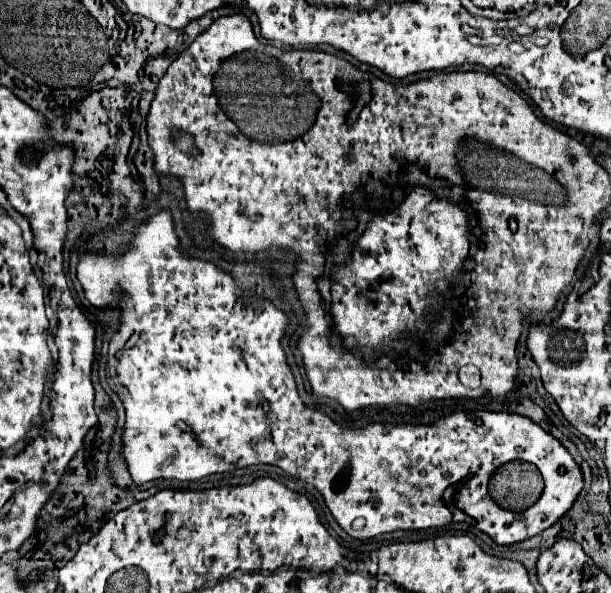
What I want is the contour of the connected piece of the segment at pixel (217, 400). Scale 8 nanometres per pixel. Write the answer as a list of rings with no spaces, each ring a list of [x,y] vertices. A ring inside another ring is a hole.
[[[168,208],[156,212],[146,222],[140,222],[136,226],[134,236],[130,238],[130,246],[124,252],[116,252],[116,254],[82,252],[80,260],[76,264],[76,276],[78,276],[78,280],[84,288],[86,300],[94,308],[98,308],[98,310],[118,310],[120,312],[120,328],[112,336],[108,350],[108,364],[116,367],[116,375],[109,379],[112,386],[116,385],[123,391],[128,390],[128,394],[130,394],[124,400],[126,424],[124,424],[124,432],[122,432],[122,458],[126,462],[126,468],[128,468],[134,484],[138,484],[138,486],[158,479],[188,482],[188,480],[198,480],[198,478],[210,476],[210,474],[222,474],[222,472],[230,472],[230,470],[238,470],[238,468],[246,468],[246,466],[254,466],[254,464],[276,464],[284,472],[292,474],[292,477],[316,486],[322,492],[322,496],[326,500],[326,506],[330,508],[330,512],[336,518],[336,522],[340,524],[340,528],[352,538],[366,540],[366,538],[374,538],[374,536],[394,532],[394,530],[400,530],[400,528],[402,530],[420,530],[420,528],[450,524],[452,522],[452,510],[448,508],[448,502],[454,502],[454,506],[458,510],[462,510],[464,514],[468,514],[470,518],[476,520],[476,526],[480,528],[480,532],[488,534],[500,546],[510,546],[510,544],[522,542],[522,540],[532,538],[532,536],[544,532],[546,528],[550,528],[556,520],[560,520],[570,510],[570,506],[574,504],[576,496],[580,494],[580,490],[584,486],[582,472],[580,472],[578,464],[572,460],[572,456],[568,454],[568,450],[552,434],[548,434],[538,424],[534,424],[530,418],[520,416],[520,414],[480,410],[478,412],[480,420],[473,420],[473,417],[468,416],[468,413],[465,414],[462,410],[458,410],[458,412],[452,412],[448,416],[438,418],[432,424],[368,424],[366,428],[350,430],[350,428],[342,428],[340,424],[330,420],[324,412],[304,406],[304,402],[298,396],[292,370],[286,362],[286,354],[282,350],[282,338],[284,338],[284,332],[286,332],[286,326],[288,326],[288,316],[282,310],[278,310],[274,304],[268,304],[266,308],[244,306],[242,300],[238,300],[236,294],[234,294],[234,278],[232,276],[228,276],[224,270],[220,270],[212,262],[204,262],[204,260],[198,260],[198,258],[188,258],[180,248],[180,240],[178,240],[174,220],[172,220],[172,214],[170,214]],[[514,458],[532,462],[544,478],[544,492],[542,492],[540,500],[524,512],[508,512],[508,510],[498,508],[494,504],[494,500],[490,498],[488,488],[486,488],[490,476],[496,470],[496,464],[510,462]]]

